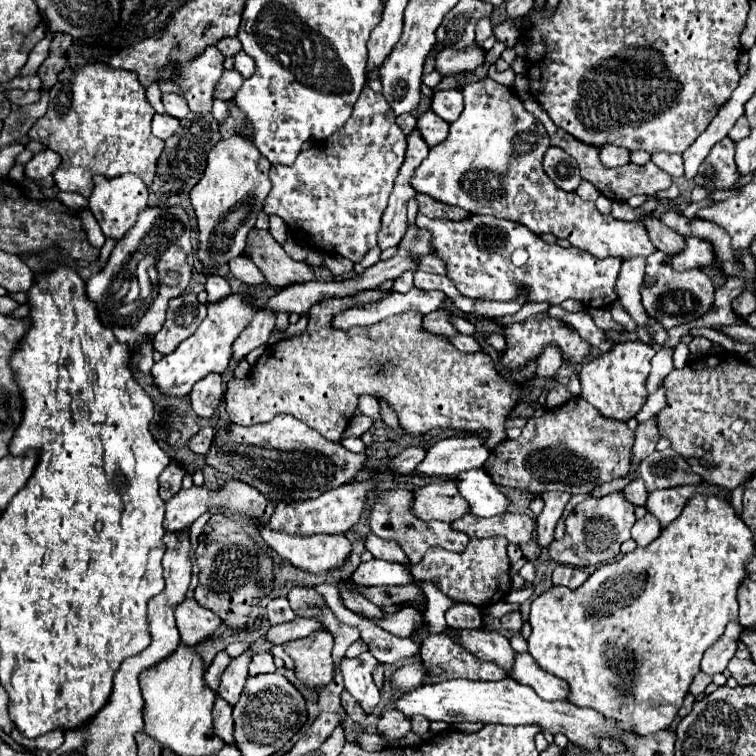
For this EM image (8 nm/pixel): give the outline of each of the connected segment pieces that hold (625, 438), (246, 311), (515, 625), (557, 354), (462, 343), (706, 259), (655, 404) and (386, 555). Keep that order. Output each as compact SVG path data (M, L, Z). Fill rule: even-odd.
M577 396L565 402L563 406L549 408L541 416L529 418L529 422L525 424L517 440L505 440L491 450L491 456L487 458L483 468L487 470L491 480L501 486L513 486L513 488L529 490L535 494L545 492L545 490L559 490L559 492L569 492L569 494L589 494L599 484L627 476L633 438L635 434L627 428L625 422L603 418L603 414L597 412L597 408L593 408L591 404L587 404L587 400Z
M229 294L223 300L209 304L209 314L197 328L193 336L183 340L175 352L167 354L153 366L153 382L161 388L167 396L185 396L191 392L193 384L205 378L211 372L225 372L231 358L231 346L235 338L251 324L259 306L251 294Z
M519 610L509 612L509 614L505 614L505 616L501 618L501 626L503 626L505 630L511 630L511 632L519 632L519 630L521 630L521 624L523 624L523 620L521 620Z
M549 344L543 348L543 352L537 356L537 372L535 376L553 376L553 372L561 366L561 350L555 344Z
M459 334L459 336L453 336L453 338L449 338L453 344L455 344L455 348L459 348L461 352L481 352L483 350L483 346L481 346L481 342L475 338L475 336L465 336L465 334Z
M687 238L687 246L679 256L671 258L671 266L677 270L689 270L689 268L703 268L713 264L713 248L699 238Z
M659 388L655 394L651 394L651 398L643 404L643 408L637 412L637 422L645 422L649 418L653 418L665 404L665 398L663 398L663 388Z
M369 534L365 546L375 558L389 560L389 562L399 562L399 564L409 564L409 560L407 560L405 552L401 550L401 546L397 542L393 542L393 540L383 540L383 538L375 536L375 534Z

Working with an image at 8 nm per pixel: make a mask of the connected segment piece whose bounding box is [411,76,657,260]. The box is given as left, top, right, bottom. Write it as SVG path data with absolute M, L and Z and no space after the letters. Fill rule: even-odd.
M485 76L477 82L465 84L461 92L465 96L465 110L451 124L447 140L433 146L429 156L415 170L415 178L411 182L417 192L429 194L435 200L443 200L445 204L465 208L471 214L493 214L499 218L519 222L535 234L551 232L557 238L569 240L575 248L593 254L595 258L615 256L621 260L629 260L631 256L649 256L657 250L651 244L645 222L615 220L611 214L601 214L595 208L595 202L583 200L577 192L563 192L551 182L551 178L543 170L543 154L551 146L549 134L543 128L543 124L537 122L535 116L531 116L525 110L523 100L517 96L513 88Z

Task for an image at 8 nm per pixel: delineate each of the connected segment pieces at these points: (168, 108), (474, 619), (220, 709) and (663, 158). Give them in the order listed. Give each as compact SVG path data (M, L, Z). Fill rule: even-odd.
M163 94L161 96L163 100L163 106L165 106L165 112L169 116L175 116L175 118L185 118L189 114L189 108L187 108L187 102L179 96L179 94Z
M453 604L447 612L445 612L445 620L447 626L451 628L479 628L481 626L481 610L475 606L467 606L467 604Z
M217 696L213 706L213 726L215 732L227 742L233 744L233 718L231 718L231 704Z
M659 152L659 154L653 154L651 160L653 160L663 172L671 174L673 178L683 176L683 160L681 160L681 156L667 154L667 152Z

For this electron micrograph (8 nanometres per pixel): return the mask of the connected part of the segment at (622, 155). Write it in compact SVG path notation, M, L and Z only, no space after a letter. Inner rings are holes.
M605 144L601 148L601 160L607 168L629 164L629 156L631 156L631 152L627 148L621 148L621 146L615 146L615 144Z

